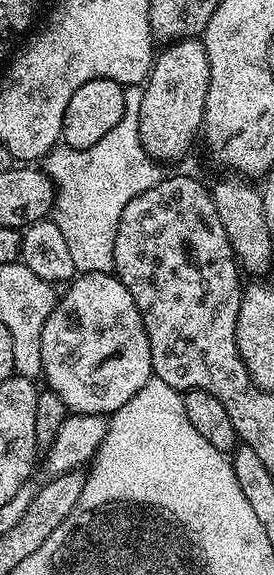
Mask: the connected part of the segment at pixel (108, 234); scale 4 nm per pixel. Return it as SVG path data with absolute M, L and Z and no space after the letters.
M126 89L125 115L115 128L111 128L111 132L107 132L107 136L103 136L103 140L99 140L99 144L91 144L91 148L82 150L58 144L43 159L45 175L53 182L55 191L51 220L57 225L59 232L63 232L63 240L67 240L67 248L71 251L71 260L81 274L110 273L113 270L115 232L123 208L127 208L127 204L135 200L135 196L147 192L147 188L155 188L155 184L163 177L162 167L154 162L139 140L137 109L140 103L138 91Z

